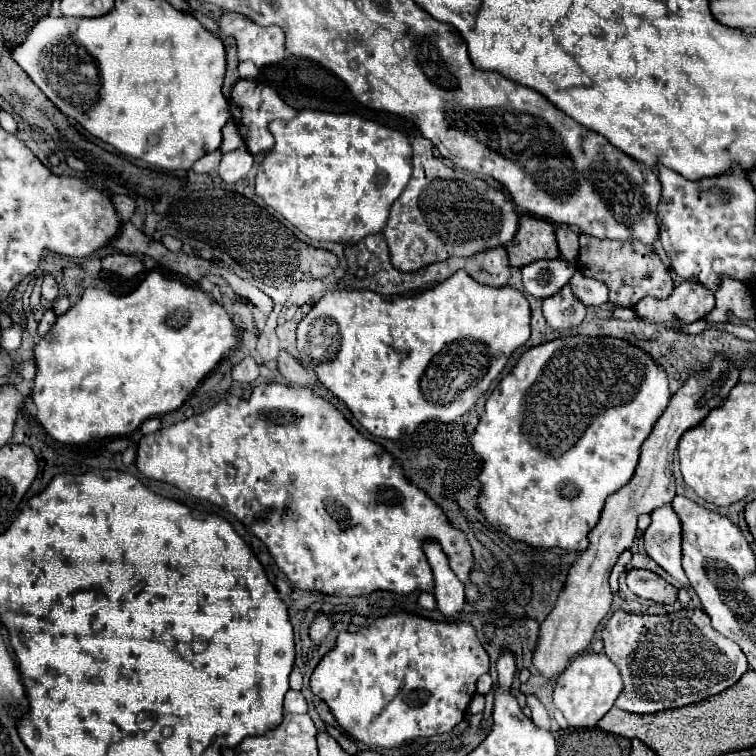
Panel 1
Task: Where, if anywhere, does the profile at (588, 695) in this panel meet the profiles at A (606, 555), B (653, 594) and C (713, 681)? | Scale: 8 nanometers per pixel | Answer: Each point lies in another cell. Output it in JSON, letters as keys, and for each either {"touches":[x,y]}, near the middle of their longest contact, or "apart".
{"A":{"touches":[569,665]},"B":"apart","C":{"touches":[618,671]}}

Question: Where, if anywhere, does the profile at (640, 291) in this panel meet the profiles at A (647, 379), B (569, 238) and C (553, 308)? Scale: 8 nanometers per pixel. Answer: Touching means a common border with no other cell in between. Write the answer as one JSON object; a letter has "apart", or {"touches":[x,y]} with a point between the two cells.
{"A":"apart","B":{"touches":[579,249]},"C":"apart"}

